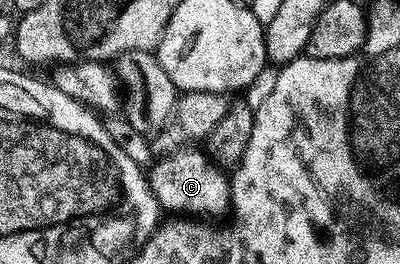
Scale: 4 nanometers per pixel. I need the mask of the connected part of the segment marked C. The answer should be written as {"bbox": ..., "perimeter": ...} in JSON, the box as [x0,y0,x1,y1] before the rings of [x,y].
{"bbox":[146,146,232,218],"perimeter":[[[180,146],[175,149],[177,152],[161,160],[159,157],[146,172],[150,190],[165,213],[183,214],[188,218],[227,217],[232,206],[229,177],[209,159],[207,151],[200,149],[199,152],[196,148],[199,147]]]}

